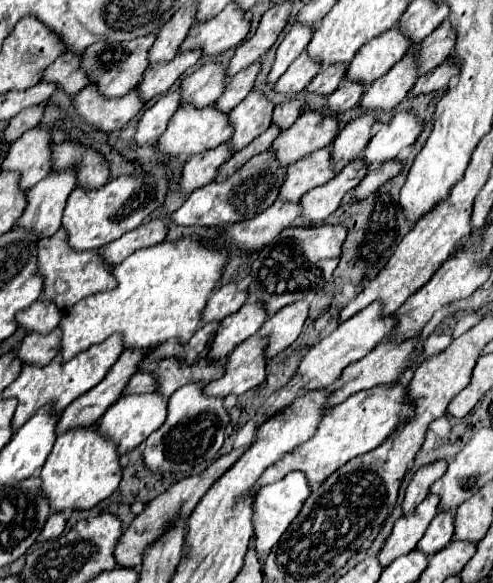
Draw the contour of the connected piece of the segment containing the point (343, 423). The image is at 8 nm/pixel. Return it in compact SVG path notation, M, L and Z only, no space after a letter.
M375 386L371 390L361 390L359 394L353 394L351 398L347 398L343 404L331 408L321 418L317 432L305 444L301 444L295 450L291 450L289 454L285 454L277 464L269 466L251 490L257 492L261 486L277 482L293 470L303 472L307 476L309 486L317 486L329 474L333 474L337 468L341 468L345 462L349 462L351 458L377 448L397 428L399 422L403 422L405 418L411 418L411 416L413 416L413 406L407 402L403 386L391 386L391 388Z

